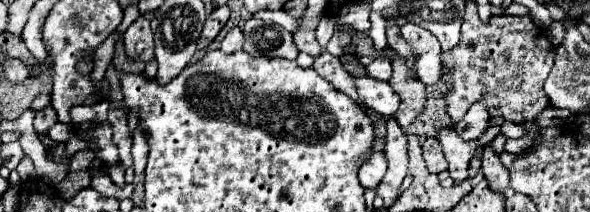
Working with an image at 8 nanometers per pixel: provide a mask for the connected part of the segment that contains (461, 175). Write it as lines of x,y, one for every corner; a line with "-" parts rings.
490,126
487,131
479,138
470,141
463,141
453,127
441,127
435,133
435,139
441,143
443,155
447,157
449,163
449,177
461,183
467,179
467,167
469,161
473,159
477,147
486,145
500,133
500,126

